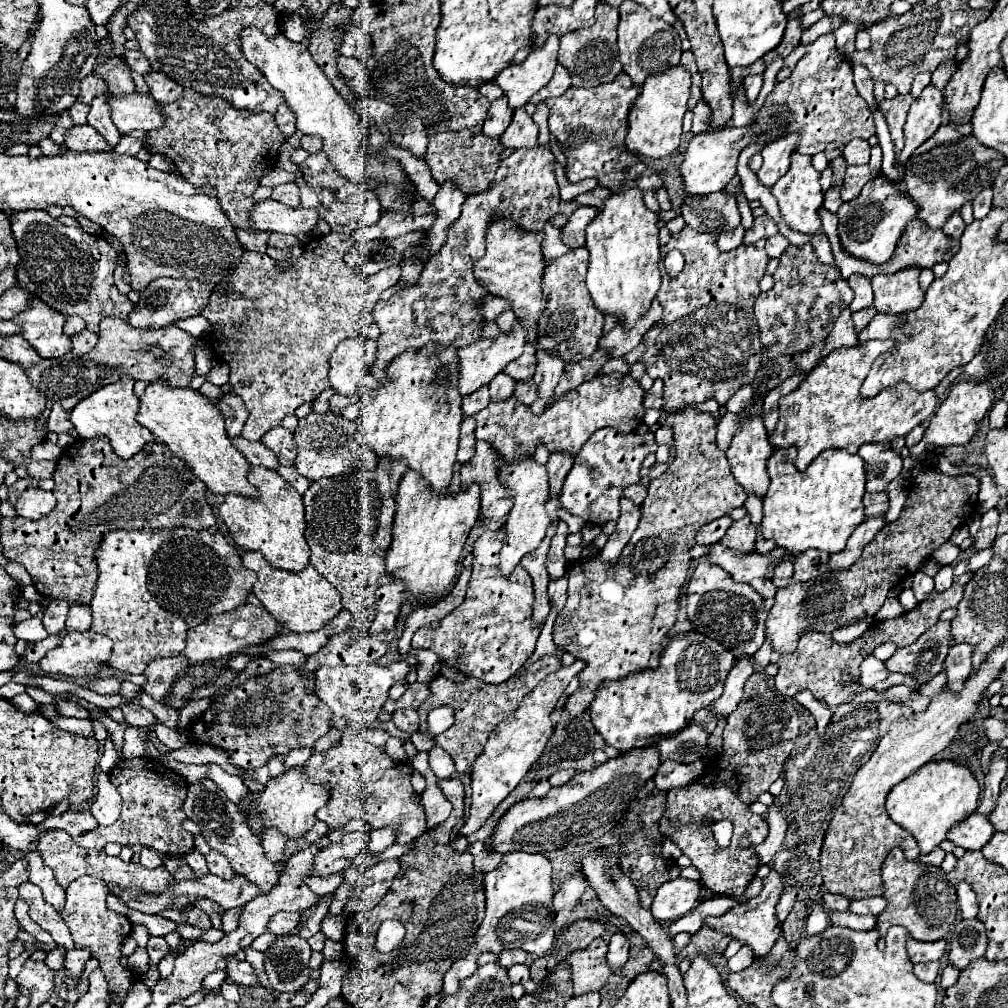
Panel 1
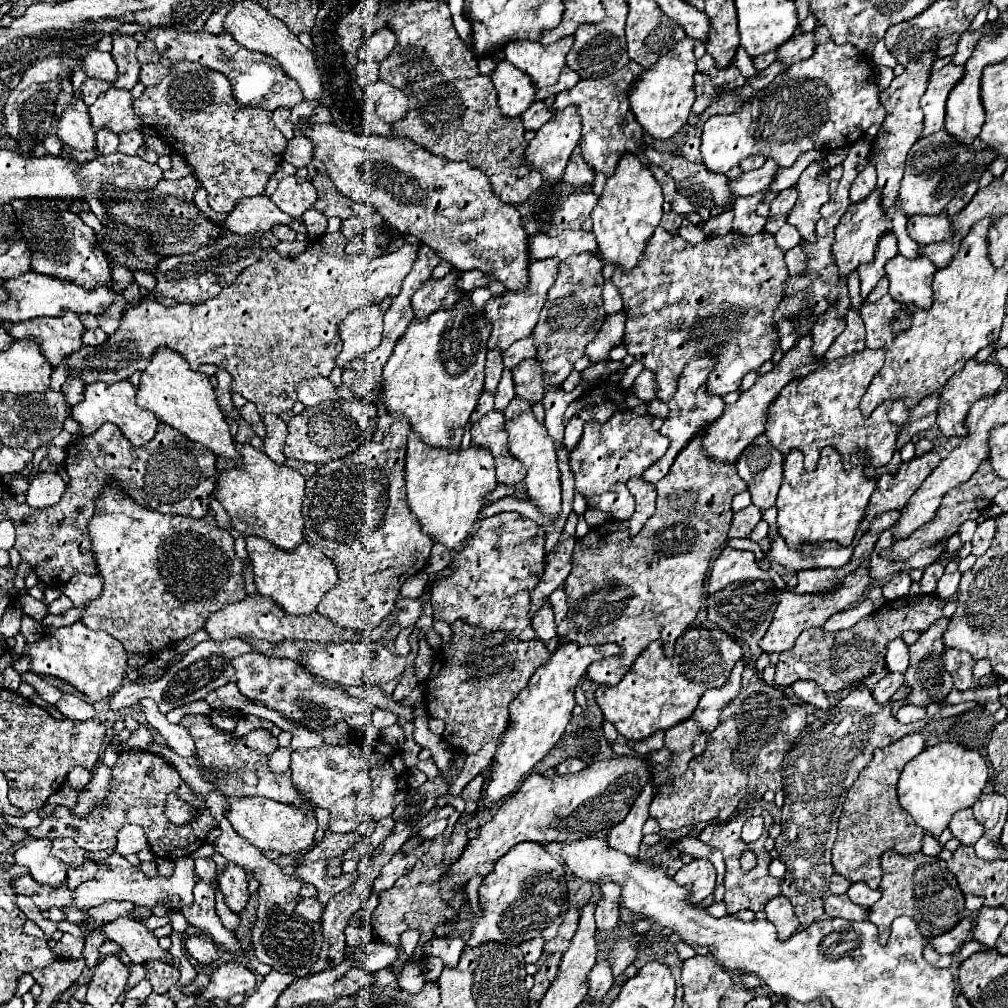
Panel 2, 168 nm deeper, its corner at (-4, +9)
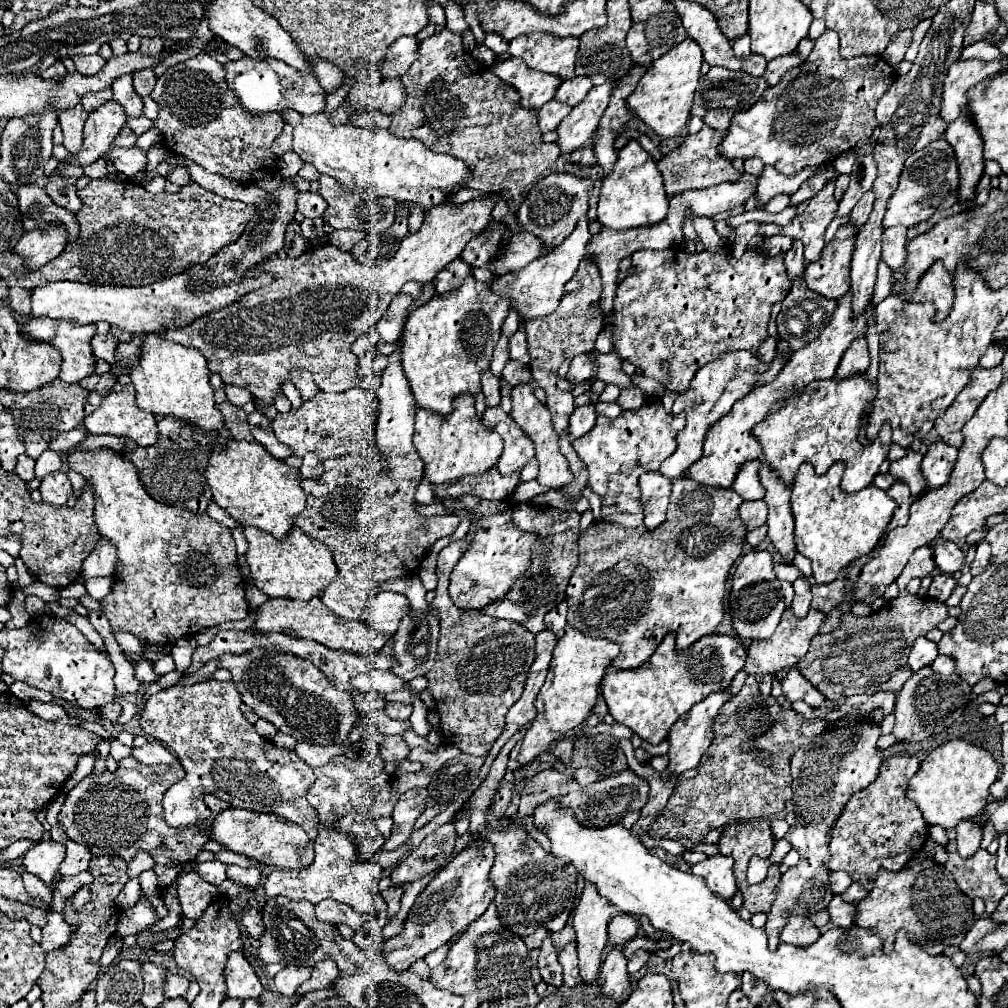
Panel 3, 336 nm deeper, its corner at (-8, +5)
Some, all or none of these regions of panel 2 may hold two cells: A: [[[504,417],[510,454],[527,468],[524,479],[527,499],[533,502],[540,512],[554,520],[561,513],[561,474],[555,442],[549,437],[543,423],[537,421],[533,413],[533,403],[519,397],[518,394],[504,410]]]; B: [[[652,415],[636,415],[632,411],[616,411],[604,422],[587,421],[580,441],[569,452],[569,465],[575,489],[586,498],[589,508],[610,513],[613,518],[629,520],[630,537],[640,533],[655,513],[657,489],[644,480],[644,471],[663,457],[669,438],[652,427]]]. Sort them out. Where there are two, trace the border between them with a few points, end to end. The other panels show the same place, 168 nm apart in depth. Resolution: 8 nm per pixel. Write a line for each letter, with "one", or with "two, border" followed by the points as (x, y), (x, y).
A: one
B: two, border (641, 476), (632, 476), (626, 484), (634, 500), (634, 510), (628, 519)

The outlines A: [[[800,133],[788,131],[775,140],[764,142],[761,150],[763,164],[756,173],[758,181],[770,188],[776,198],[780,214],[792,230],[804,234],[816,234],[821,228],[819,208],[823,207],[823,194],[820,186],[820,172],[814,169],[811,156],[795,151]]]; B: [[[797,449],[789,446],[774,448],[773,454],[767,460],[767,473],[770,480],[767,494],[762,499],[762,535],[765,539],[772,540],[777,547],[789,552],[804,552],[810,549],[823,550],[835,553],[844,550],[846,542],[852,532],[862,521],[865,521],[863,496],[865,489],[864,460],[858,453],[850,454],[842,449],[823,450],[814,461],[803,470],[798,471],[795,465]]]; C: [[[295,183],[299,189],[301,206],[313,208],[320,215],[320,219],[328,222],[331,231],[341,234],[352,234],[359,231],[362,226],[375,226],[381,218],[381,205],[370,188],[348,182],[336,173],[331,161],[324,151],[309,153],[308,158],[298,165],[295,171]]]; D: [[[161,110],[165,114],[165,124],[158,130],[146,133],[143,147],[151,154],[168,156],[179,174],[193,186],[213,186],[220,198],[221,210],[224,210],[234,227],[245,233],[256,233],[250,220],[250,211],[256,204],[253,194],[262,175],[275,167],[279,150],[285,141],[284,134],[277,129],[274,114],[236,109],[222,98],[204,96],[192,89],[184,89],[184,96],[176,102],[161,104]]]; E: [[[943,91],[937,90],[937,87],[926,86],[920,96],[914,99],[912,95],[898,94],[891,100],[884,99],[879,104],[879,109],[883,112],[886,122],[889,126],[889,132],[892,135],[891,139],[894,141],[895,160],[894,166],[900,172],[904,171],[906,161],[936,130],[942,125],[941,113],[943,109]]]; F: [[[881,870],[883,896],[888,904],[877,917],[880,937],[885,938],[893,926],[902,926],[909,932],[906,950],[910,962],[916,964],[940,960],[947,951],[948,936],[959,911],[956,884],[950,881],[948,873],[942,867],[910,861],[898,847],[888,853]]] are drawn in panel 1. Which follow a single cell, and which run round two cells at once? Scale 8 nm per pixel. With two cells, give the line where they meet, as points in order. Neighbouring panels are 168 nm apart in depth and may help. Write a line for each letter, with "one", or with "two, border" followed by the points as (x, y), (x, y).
A: two, border (795, 151), (790, 155), (788, 168), (769, 187)
B: one
C: one
D: one
E: two, border (914, 99), (909, 105), (904, 120), (902, 127), (903, 146), (898, 153)
F: two, border (909, 937), (911, 936), (919, 941), (947, 939)

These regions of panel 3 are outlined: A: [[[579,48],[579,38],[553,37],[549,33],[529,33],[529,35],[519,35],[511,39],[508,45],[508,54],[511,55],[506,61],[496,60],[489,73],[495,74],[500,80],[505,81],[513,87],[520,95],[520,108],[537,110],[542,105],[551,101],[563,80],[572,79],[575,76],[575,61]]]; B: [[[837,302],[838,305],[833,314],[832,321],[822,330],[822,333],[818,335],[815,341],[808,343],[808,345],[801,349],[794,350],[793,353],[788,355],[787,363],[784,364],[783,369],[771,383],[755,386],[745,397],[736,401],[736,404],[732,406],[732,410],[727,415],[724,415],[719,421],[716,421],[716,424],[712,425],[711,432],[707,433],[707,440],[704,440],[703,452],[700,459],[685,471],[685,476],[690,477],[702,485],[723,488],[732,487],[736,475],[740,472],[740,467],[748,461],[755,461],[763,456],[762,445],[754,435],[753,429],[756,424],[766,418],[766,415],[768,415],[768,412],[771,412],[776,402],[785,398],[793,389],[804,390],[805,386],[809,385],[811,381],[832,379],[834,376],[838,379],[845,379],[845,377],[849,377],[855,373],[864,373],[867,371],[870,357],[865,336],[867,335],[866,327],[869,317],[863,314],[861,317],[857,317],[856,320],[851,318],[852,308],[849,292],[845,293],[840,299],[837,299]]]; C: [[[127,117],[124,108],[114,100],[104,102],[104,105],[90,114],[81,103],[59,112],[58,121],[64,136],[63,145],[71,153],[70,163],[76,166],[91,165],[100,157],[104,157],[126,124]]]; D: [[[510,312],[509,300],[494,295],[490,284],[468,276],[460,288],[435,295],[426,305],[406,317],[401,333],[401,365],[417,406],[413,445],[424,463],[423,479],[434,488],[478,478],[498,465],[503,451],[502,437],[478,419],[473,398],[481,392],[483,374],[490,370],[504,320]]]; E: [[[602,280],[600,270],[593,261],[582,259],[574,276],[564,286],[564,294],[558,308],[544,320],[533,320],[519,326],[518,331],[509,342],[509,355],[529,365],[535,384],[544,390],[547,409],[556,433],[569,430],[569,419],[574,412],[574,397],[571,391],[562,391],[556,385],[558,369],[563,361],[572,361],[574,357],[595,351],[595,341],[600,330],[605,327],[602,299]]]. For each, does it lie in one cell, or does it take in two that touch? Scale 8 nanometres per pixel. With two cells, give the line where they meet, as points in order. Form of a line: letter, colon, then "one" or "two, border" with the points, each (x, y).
A: two, border (511, 57), (519, 57), (530, 68), (546, 72), (550, 75), (557, 75), (562, 80)
B: two, border (864, 336), (858, 336), (843, 351), (834, 371), (835, 375)
C: two, border (89, 114), (83, 124), (83, 145), (77, 152), (71, 155)
D: two, border (472, 398), (469, 395), (459, 396), (452, 404), (451, 412), (445, 416), (417, 408)
E: two, border (523, 326), (529, 354), (529, 364)

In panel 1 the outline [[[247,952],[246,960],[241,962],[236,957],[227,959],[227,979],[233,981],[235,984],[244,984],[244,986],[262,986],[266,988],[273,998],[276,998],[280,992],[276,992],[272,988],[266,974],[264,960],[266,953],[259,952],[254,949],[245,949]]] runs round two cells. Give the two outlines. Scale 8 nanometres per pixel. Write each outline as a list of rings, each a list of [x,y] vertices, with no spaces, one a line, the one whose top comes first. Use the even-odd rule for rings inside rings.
[[[245,949],[245,952],[247,952],[246,955],[246,961],[250,962],[252,964],[252,967],[254,968],[256,975],[258,976],[258,983],[260,986],[266,988],[273,998],[276,998],[280,992],[276,992],[274,988],[272,988],[272,984],[270,984],[268,980],[268,975],[266,974],[266,968],[264,966],[264,960],[266,957],[266,953],[259,952],[254,949]]]
[[[236,957],[227,959],[227,979],[233,981],[235,984],[244,984],[244,986],[260,986],[258,983],[258,976],[252,964],[244,960],[241,962]]]

